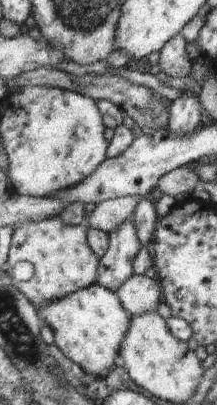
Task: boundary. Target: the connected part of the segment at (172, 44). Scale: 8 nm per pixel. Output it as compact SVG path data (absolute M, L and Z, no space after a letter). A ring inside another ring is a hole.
M180 33L167 41L159 51L159 65L170 77L193 77L194 65L186 53L186 42Z

